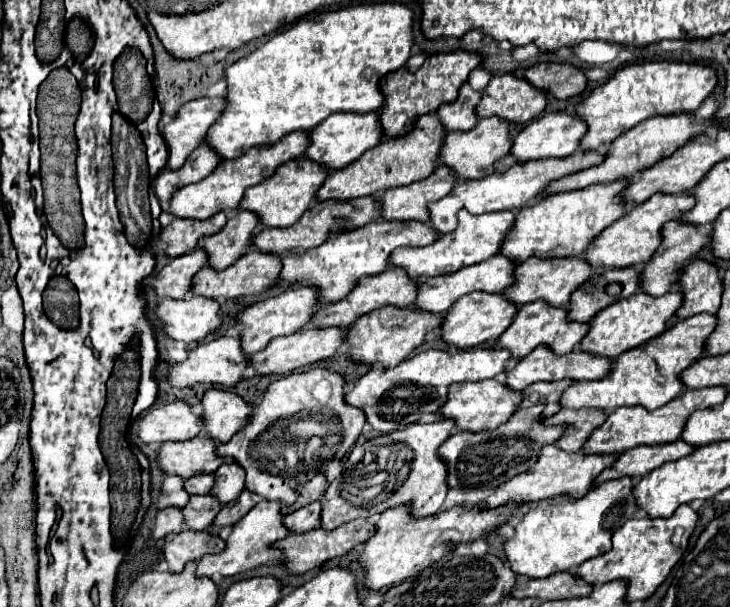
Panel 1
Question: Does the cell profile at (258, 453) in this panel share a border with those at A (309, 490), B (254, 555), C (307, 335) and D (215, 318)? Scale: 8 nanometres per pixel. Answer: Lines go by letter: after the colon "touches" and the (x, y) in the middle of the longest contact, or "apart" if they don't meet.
A: touches (313, 477)
B: touches (272, 500)
C: touches (300, 369)
D: apart

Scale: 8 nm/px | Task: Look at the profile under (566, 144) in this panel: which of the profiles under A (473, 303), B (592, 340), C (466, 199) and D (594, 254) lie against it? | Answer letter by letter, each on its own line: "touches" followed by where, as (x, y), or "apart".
A: apart
B: apart
C: touches (549, 158)
D: apart

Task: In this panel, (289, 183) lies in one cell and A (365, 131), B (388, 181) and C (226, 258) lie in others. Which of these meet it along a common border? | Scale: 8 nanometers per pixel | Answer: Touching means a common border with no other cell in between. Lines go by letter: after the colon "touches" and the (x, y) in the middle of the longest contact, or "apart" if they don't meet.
A: touches (317, 162)
B: touches (322, 185)
C: touches (255, 214)

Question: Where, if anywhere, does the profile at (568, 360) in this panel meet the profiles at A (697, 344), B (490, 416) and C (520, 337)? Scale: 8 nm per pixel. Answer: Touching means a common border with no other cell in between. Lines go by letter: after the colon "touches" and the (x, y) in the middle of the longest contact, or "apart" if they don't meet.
A: touches (599, 377)
B: touches (510, 387)
C: touches (551, 350)

